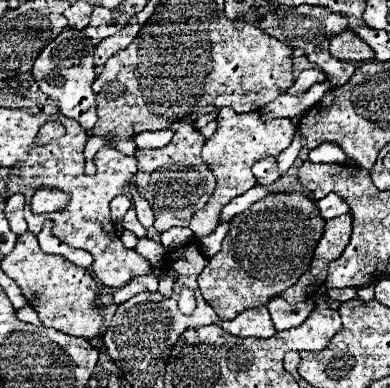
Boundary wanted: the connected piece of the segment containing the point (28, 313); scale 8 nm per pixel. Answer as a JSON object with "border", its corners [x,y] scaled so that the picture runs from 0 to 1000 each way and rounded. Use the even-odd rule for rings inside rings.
{"border":[[[74,784],[64,794],[54,794],[54,799],[44,799],[44,820],[59,825],[59,830],[74,830],[74,835],[90,835],[90,840],[105,835],[105,825],[95,820],[95,804]]]}

